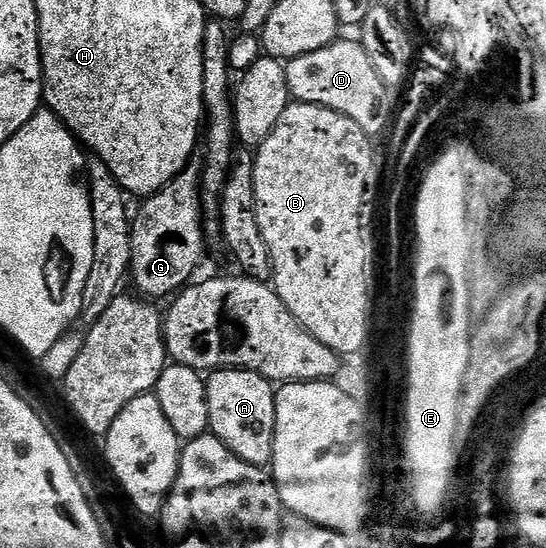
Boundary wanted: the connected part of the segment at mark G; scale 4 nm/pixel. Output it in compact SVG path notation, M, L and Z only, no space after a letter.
M191 162L183 171L178 174L171 182L167 182L167 186L163 186L163 190L159 190L148 198L140 201L141 209L136 209L135 215L132 217L131 223L133 225L133 257L129 263L131 269L131 284L133 284L138 293L145 298L157 298L153 296L166 296L166 298L172 297L174 294L181 291L194 279L193 276L197 272L197 267L201 264L201 259L205 256L205 232L201 229L201 216L203 217L203 193L201 191L201 169L202 165L197 162Z

